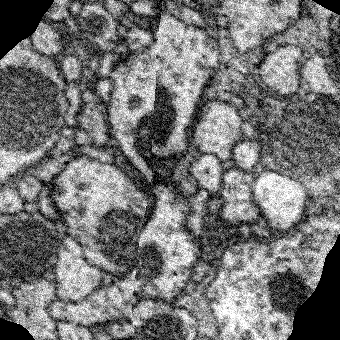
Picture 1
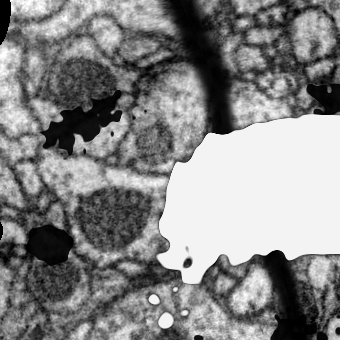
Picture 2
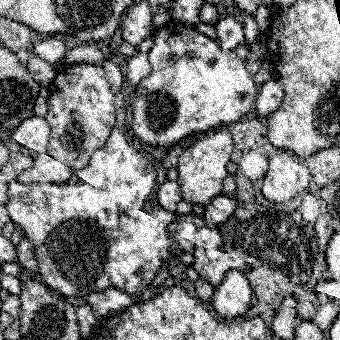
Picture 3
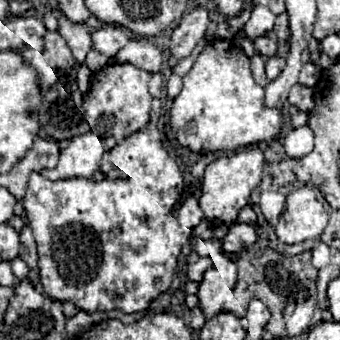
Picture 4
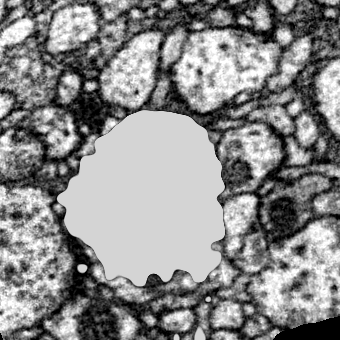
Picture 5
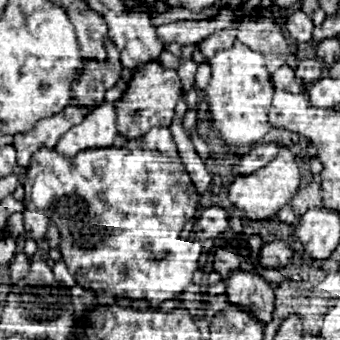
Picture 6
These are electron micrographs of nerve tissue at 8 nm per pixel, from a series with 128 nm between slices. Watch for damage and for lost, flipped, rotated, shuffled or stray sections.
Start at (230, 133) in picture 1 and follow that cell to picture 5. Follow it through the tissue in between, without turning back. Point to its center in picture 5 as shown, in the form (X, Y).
(127, 81)

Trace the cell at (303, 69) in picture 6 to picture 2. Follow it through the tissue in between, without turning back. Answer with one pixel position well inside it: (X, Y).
(251, 60)

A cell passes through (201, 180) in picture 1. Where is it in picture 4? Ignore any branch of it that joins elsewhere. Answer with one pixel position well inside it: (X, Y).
(190, 214)

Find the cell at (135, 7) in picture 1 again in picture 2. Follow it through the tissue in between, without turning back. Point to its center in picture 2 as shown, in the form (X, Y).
(318, 72)

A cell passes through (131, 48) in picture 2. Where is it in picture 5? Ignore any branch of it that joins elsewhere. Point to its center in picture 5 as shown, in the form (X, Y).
(307, 127)

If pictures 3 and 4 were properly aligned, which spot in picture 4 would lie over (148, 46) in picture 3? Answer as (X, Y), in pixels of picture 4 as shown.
(193, 61)

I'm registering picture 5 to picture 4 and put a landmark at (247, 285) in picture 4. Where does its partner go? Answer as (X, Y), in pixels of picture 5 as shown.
(27, 109)

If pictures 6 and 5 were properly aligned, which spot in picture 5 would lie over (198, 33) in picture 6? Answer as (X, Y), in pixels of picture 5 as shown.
(299, 88)

